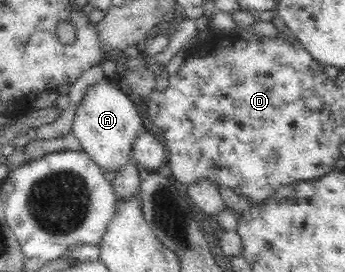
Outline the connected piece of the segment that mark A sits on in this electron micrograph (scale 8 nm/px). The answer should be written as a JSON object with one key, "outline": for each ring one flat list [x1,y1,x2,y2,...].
{"outline":[[105,79,97,84,89,85,82,101,77,105,74,123,72,124,72,131,77,135,82,150,102,171,111,170,117,172,117,170,125,167,131,157,133,144,137,136,144,130,139,119,137,106,119,87,117,79]]}

